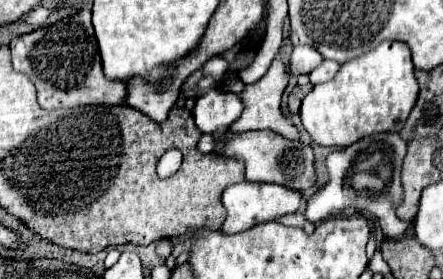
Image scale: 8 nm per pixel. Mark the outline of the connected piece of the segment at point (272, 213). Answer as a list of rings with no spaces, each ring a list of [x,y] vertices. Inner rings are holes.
[[[244,180],[244,182],[232,184],[224,190],[222,204],[228,214],[222,224],[222,232],[224,234],[238,234],[238,232],[248,230],[256,224],[278,220],[284,214],[294,214],[300,206],[300,192],[290,190],[286,186],[280,186],[280,184],[254,184],[254,182]]]

